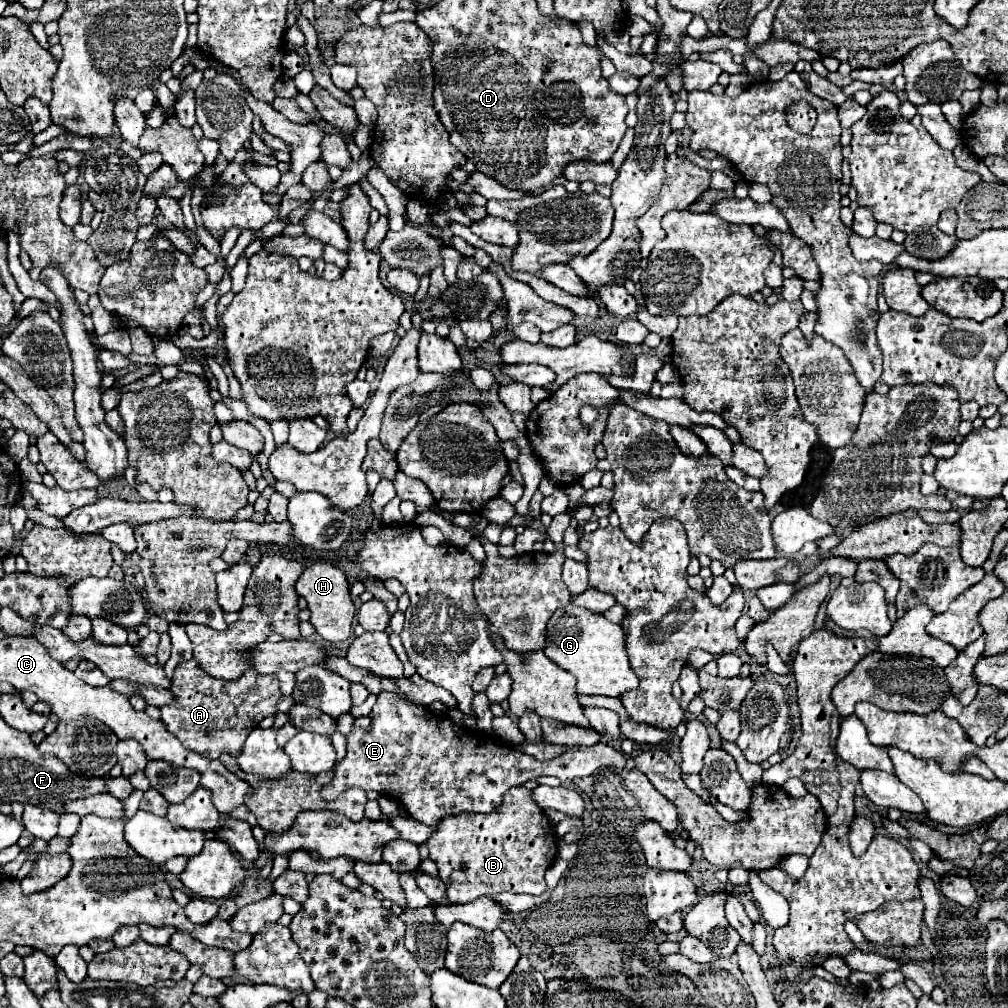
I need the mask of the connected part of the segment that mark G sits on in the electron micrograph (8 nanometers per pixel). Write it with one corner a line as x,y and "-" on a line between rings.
572,603
556,611
554,617
548,621
544,655
576,677
578,693
618,697
624,691
638,687
638,677
628,665
622,627
606,621
600,613
592,613

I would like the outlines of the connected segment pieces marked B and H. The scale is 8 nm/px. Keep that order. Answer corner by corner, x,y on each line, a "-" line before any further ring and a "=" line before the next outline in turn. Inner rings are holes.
523,786
512,789
516,789
516,795
508,796
496,811
448,815
428,837
430,859
436,861
452,903
468,903
480,895
504,891
540,895
546,889
544,875
558,855
556,827
534,801
530,789
=
316,561
304,569
296,583
296,591
300,597
308,601
310,609
310,623
316,627
316,631
330,643
340,643
346,641
348,635
352,633
352,623
354,623
354,603
348,591
348,581
344,571
334,567
328,561

